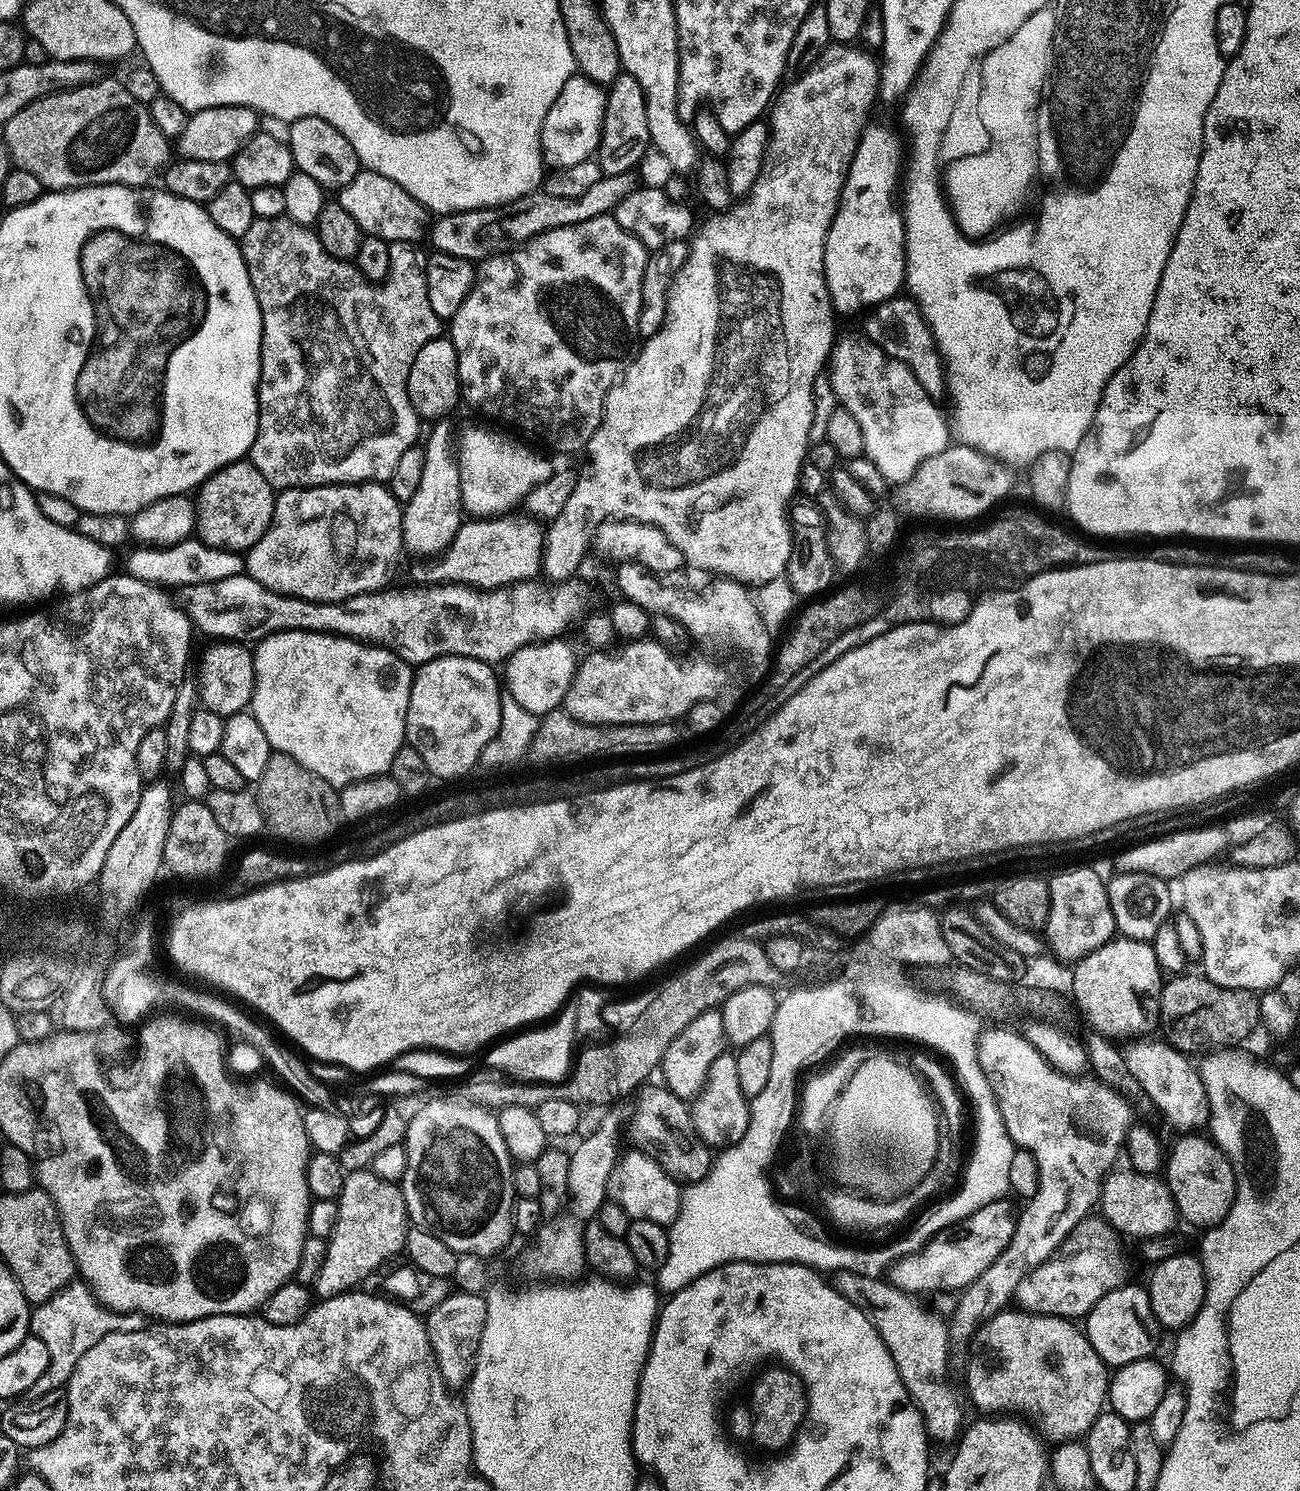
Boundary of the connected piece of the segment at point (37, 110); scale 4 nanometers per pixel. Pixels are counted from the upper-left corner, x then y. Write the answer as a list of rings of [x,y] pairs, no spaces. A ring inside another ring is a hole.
[[[101,78],[74,90],[55,92],[38,102],[30,102],[26,110],[18,110],[14,118],[2,125],[2,143],[8,147],[9,161],[15,167],[34,174],[46,190],[66,192],[69,188],[88,188],[91,184],[125,184],[127,188],[147,185],[152,175],[159,173],[170,160],[170,140],[154,126],[148,105],[132,97],[119,79]]]

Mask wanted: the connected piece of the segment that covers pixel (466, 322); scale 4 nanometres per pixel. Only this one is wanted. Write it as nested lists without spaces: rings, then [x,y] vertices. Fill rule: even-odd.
[[[605,214],[598,218],[586,218],[586,222],[578,222],[574,226],[562,226],[554,230],[546,230],[525,244],[513,247],[511,250],[494,256],[487,256],[479,261],[476,268],[476,282],[472,285],[470,294],[466,294],[466,302],[458,306],[458,314],[450,321],[450,339],[457,351],[457,376],[460,379],[459,395],[463,403],[477,408],[484,416],[492,420],[501,420],[504,424],[513,424],[532,436],[537,436],[544,444],[549,444],[556,452],[576,452],[587,449],[594,430],[602,422],[604,399],[612,385],[624,375],[628,364],[634,359],[642,337],[638,330],[638,314],[642,302],[642,270],[646,270],[646,262],[650,255],[634,234],[622,230],[618,226],[615,215]]]

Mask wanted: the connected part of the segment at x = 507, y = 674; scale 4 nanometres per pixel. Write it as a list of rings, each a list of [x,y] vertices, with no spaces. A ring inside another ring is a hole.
[[[567,639],[541,640],[539,644],[522,646],[502,664],[502,684],[507,695],[514,698],[523,710],[541,717],[547,712],[557,711],[566,698],[566,690],[570,690],[570,682],[576,673],[578,656],[572,653]]]

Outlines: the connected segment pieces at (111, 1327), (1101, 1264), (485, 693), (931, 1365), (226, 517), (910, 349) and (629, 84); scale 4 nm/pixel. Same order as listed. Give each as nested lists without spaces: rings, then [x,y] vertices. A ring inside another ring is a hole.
[[[76,1278],[72,1283],[62,1286],[58,1294],[54,1294],[46,1302],[35,1305],[30,1312],[31,1335],[42,1338],[46,1342],[46,1351],[50,1353],[50,1366],[34,1386],[26,1393],[27,1399],[42,1398],[42,1394],[63,1389],[74,1374],[78,1358],[94,1346],[94,1342],[102,1342],[106,1334],[115,1332],[133,1332],[146,1327],[146,1318],[141,1312],[114,1312],[104,1307],[96,1299],[95,1293],[83,1280]]]
[[[1099,1215],[1087,1216],[1074,1230],[1059,1252],[1045,1264],[1028,1272],[1016,1287],[1015,1303],[1023,1311],[1037,1312],[1039,1316],[1087,1317],[1090,1309],[1110,1290],[1129,1283],[1128,1256],[1124,1253],[1125,1241],[1111,1224]]]
[[[443,656],[419,665],[412,677],[410,702],[406,710],[407,743],[418,754],[422,754],[426,766],[430,766],[433,777],[444,780],[456,780],[464,776],[472,767],[480,764],[480,755],[486,744],[494,738],[499,730],[500,700],[502,684],[493,665],[484,660],[475,660],[465,656]]]
[[[831,1273],[830,1283],[833,1292],[839,1294],[849,1306],[862,1310],[862,1314],[870,1318],[874,1330],[878,1330],[886,1350],[890,1350],[894,1358],[894,1366],[906,1390],[924,1416],[924,1429],[929,1437],[933,1441],[955,1441],[961,1435],[962,1423],[956,1396],[948,1385],[949,1325],[915,1304],[909,1293],[898,1290],[880,1276],[858,1273],[855,1276],[838,1276]]]
[[[247,459],[236,460],[215,472],[200,485],[194,496],[196,505],[195,535],[211,548],[224,548],[227,552],[247,553],[270,526],[276,496],[274,489],[258,474]]]
[[[897,294],[877,304],[863,317],[863,335],[874,341],[888,356],[901,360],[917,376],[918,382],[928,391],[929,396],[939,397],[939,392],[945,389],[944,365],[940,354],[936,349],[936,340],[932,337],[932,331],[928,323],[924,321],[924,315],[920,308],[907,294]]]
[[[621,74],[607,85],[606,91],[608,97],[602,122],[602,134],[594,159],[600,165],[603,175],[613,176],[633,171],[637,167],[635,164],[647,152],[650,152],[652,139],[650,138],[650,126],[646,122],[646,98],[642,86],[638,86],[638,78]]]

